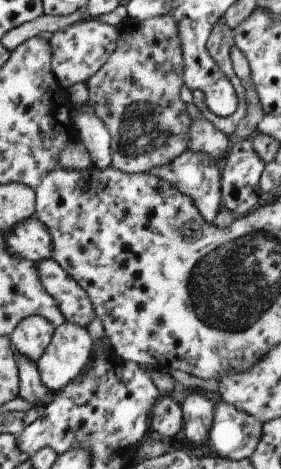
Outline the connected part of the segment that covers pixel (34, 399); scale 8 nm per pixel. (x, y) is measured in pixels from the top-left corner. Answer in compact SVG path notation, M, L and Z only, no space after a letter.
M16 353L16 366L19 372L19 397L39 410L52 402L50 396L53 392L48 390L39 376L37 362L30 360L28 356Z

